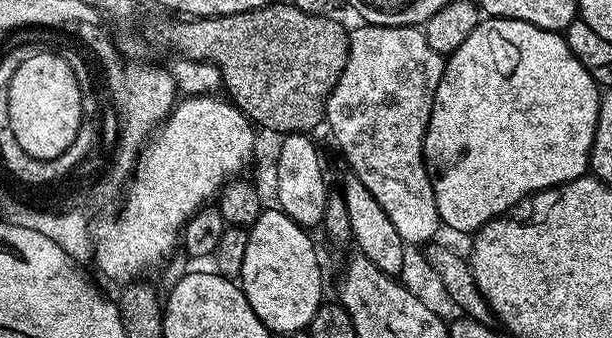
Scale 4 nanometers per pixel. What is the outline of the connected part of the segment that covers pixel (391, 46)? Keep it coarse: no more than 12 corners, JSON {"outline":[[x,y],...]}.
{"outline":[[414,25],[350,34],[327,100],[348,170],[423,247],[445,57]]}

